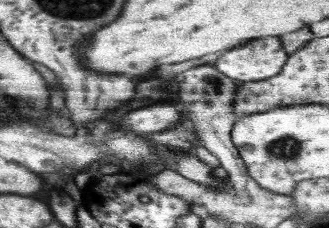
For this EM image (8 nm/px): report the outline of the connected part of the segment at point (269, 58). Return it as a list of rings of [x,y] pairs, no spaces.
[[[277,37],[257,39],[245,47],[231,49],[223,53],[215,67],[231,79],[239,81],[259,81],[277,75],[287,61],[287,53]]]

